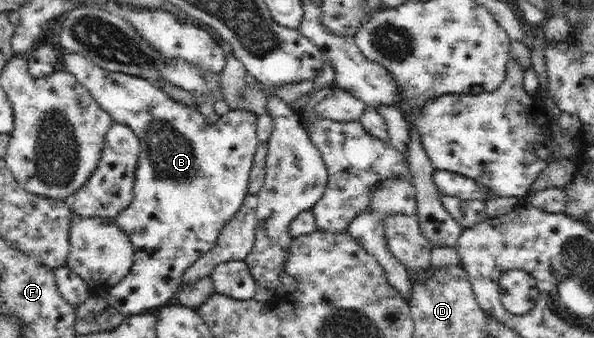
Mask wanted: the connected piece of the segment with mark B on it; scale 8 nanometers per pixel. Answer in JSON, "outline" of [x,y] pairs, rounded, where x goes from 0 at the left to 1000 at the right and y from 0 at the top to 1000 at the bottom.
{"outline":[[[111,148],[104,157],[104,180],[101,180],[101,186],[101,204],[109,204],[125,219],[128,234],[152,272],[152,281],[162,296],[162,305],[189,343],[192,361],[215,370],[224,388],[226,405],[236,414],[237,447],[234,482],[227,503],[222,604],[214,618],[209,618],[209,627],[204,627],[195,648],[197,666],[215,692],[215,701],[224,719],[227,737],[224,781],[219,808],[209,820],[209,828],[184,855],[178,891],[214,935],[232,932],[244,914],[269,911],[285,902],[295,888],[296,870],[310,843],[311,796],[316,796],[330,769],[337,766],[337,757],[343,754],[343,749],[364,725],[364,707],[367,707],[367,695],[370,695],[370,680],[384,663],[384,654],[389,654],[397,639],[397,630],[402,630],[404,612],[411,604],[411,583],[419,574],[419,521],[424,515],[423,497],[436,429],[436,414],[431,408],[431,337],[407,320],[401,320],[399,325],[386,322],[372,343],[364,343],[360,358],[350,361],[350,352],[340,340],[340,331],[333,325],[330,314],[323,317],[293,299],[276,266],[266,257],[266,251],[239,228],[172,204],[146,169],[138,169],[131,157],[118,157]]]}

